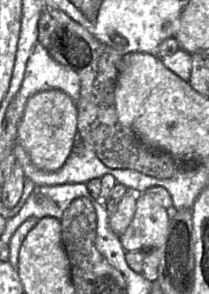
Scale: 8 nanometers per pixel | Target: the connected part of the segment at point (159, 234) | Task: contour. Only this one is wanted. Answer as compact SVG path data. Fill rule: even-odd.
M146 192L137 193L135 215L126 231L119 236L120 243L126 251L159 249L167 240L170 221L166 208L159 205Z

